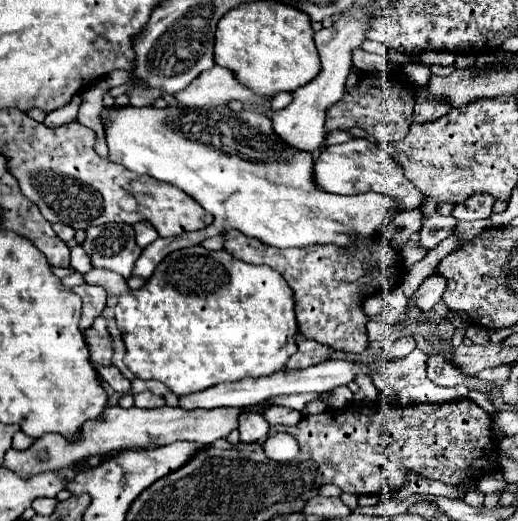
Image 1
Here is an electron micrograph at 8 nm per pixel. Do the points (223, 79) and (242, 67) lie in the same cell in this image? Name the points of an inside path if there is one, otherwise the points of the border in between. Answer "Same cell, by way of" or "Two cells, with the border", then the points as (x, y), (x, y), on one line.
Two cells, with the border (216, 64), (230, 69), (243, 85), (252, 89), (252, 92), (258, 93), (260, 96), (272, 96)

